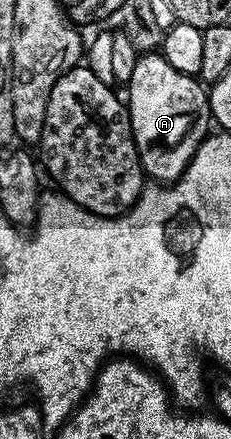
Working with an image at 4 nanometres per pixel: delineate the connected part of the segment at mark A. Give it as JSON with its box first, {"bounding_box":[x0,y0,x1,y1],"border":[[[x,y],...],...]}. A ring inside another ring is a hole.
{"bounding_box":[128,51,211,183],"border":[[[155,51],[139,56],[128,89],[130,126],[143,174],[154,183],[178,181],[190,166],[202,140],[211,132],[210,99],[203,82],[197,76],[176,71],[161,52]]]}

